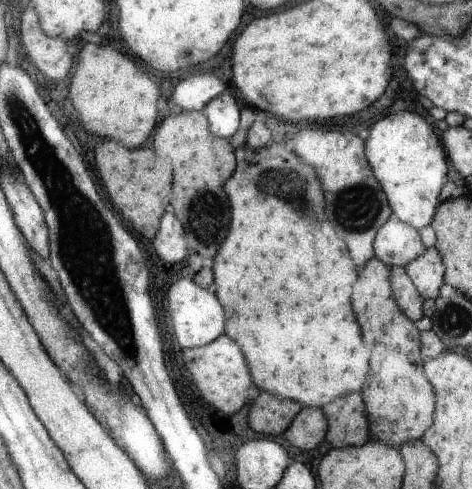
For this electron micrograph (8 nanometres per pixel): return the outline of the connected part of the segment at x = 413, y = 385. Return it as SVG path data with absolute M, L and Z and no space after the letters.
M375 256L366 268L360 268L360 286L356 286L356 298L352 298L352 306L356 306L356 318L360 318L360 326L364 326L364 338L368 338L368 346L372 346L372 378L368 378L368 386L364 386L364 402L368 402L368 422L372 422L372 438L384 440L392 446L399 447L408 440L420 438L430 429L437 400L434 387L422 372L422 356L420 356L420 332L413 320L410 320L397 305L391 289L391 268Z

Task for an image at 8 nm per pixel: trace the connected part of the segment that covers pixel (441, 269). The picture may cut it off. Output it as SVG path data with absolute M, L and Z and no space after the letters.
M435 246L427 248L404 269L424 299L436 299L438 288L442 286L442 276L446 276L446 263Z

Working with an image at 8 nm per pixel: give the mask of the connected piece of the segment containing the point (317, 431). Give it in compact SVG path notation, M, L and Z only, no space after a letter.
M309 406L303 407L284 434L284 438L300 450L314 450L326 436L326 415L321 408Z

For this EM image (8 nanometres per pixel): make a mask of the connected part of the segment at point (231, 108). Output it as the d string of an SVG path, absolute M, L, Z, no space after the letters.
M232 89L224 91L202 110L207 115L210 129L225 139L229 139L240 126L241 101L232 92Z

